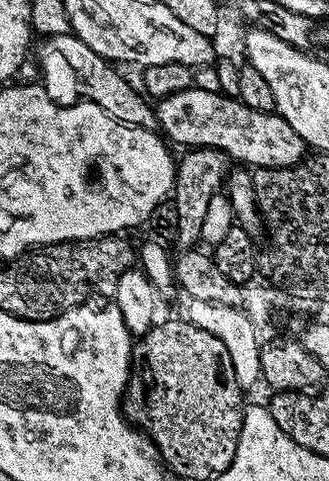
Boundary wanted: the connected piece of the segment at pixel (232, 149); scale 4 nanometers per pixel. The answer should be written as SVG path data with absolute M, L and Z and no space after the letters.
M191 87L187 90L183 90L179 94L171 94L170 96L162 96L160 99L156 101L155 104L155 120L159 125L161 124L160 131L164 133L166 137L170 141L174 140L177 144L185 144L184 147L186 149L190 148L217 148L220 152L225 153L226 157L230 161L236 162L238 160L238 165L241 166L249 166L245 164L254 164L252 167L257 170L264 170L267 168L292 168L294 164L300 164L302 160L305 159L307 155L307 146L303 142L303 138L299 138L299 134L295 134L295 130L291 130L291 126L287 126L287 122L285 119L276 112L260 112L259 110L255 110L251 106L247 106L242 100L240 100L236 95L230 94L230 96L225 96L226 93L224 91L212 92L211 90L199 90L198 88Z

